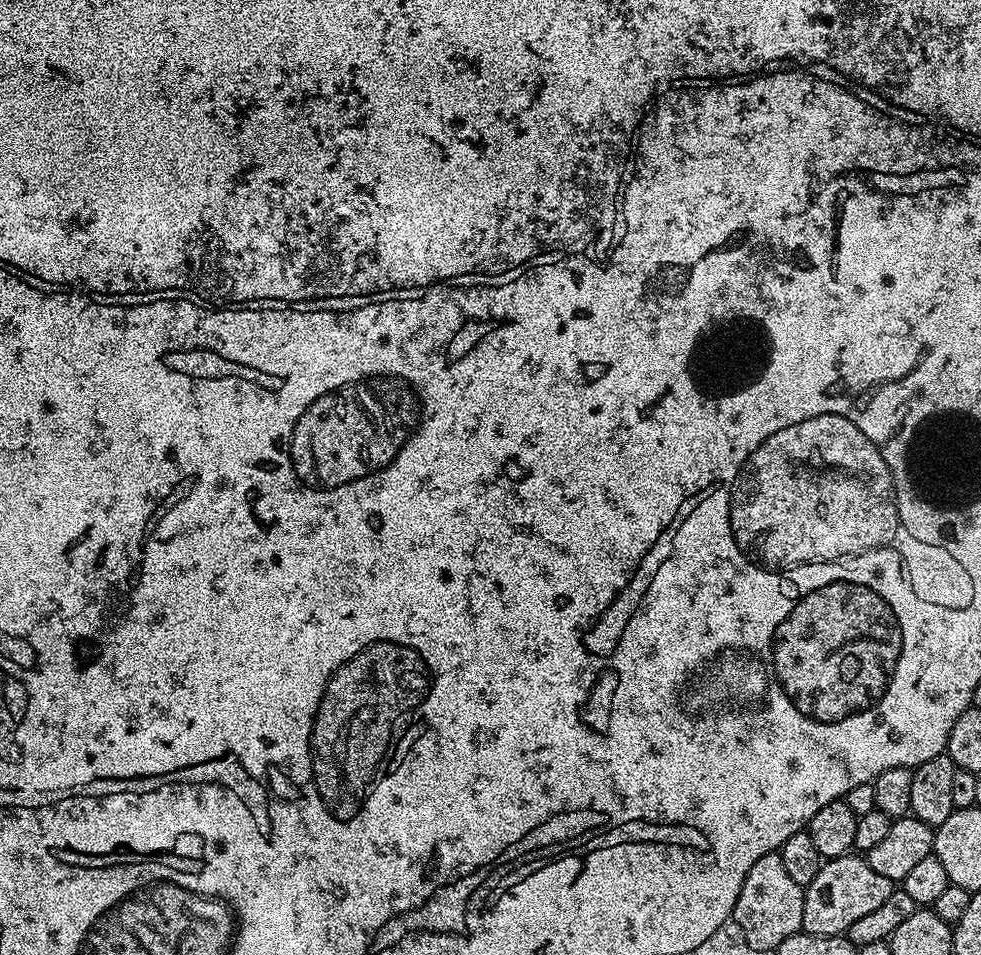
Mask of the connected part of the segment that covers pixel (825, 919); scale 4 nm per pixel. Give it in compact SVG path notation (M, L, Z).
M849 854L824 860L818 870L818 878L814 878L814 882L810 882L804 889L803 931L819 936L845 935L848 928L858 922L858 918L882 906L893 890L894 881L882 878L882 874L874 874L863 855Z

